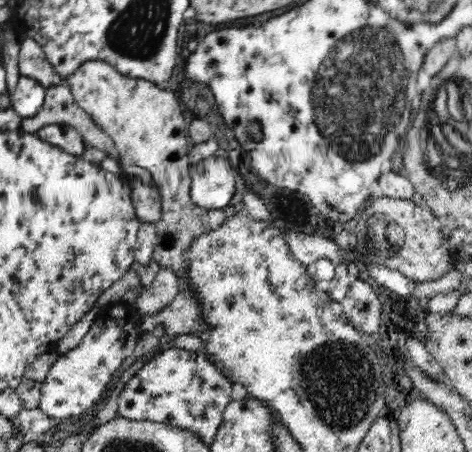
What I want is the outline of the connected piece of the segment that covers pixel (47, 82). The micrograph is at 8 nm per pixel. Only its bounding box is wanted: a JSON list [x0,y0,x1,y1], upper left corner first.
[18,37,64,90]

